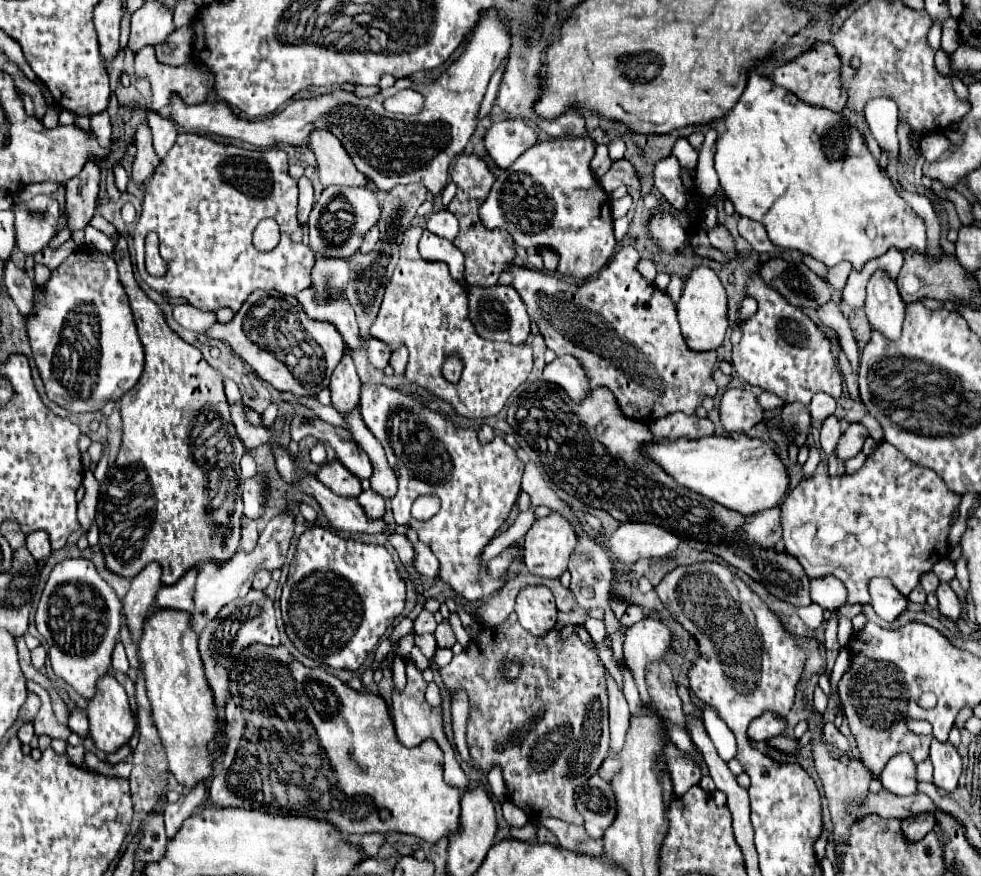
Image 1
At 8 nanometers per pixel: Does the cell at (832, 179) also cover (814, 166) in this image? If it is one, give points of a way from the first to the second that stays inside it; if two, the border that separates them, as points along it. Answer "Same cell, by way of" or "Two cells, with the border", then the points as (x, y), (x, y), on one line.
Same cell, by way of (824, 167)

